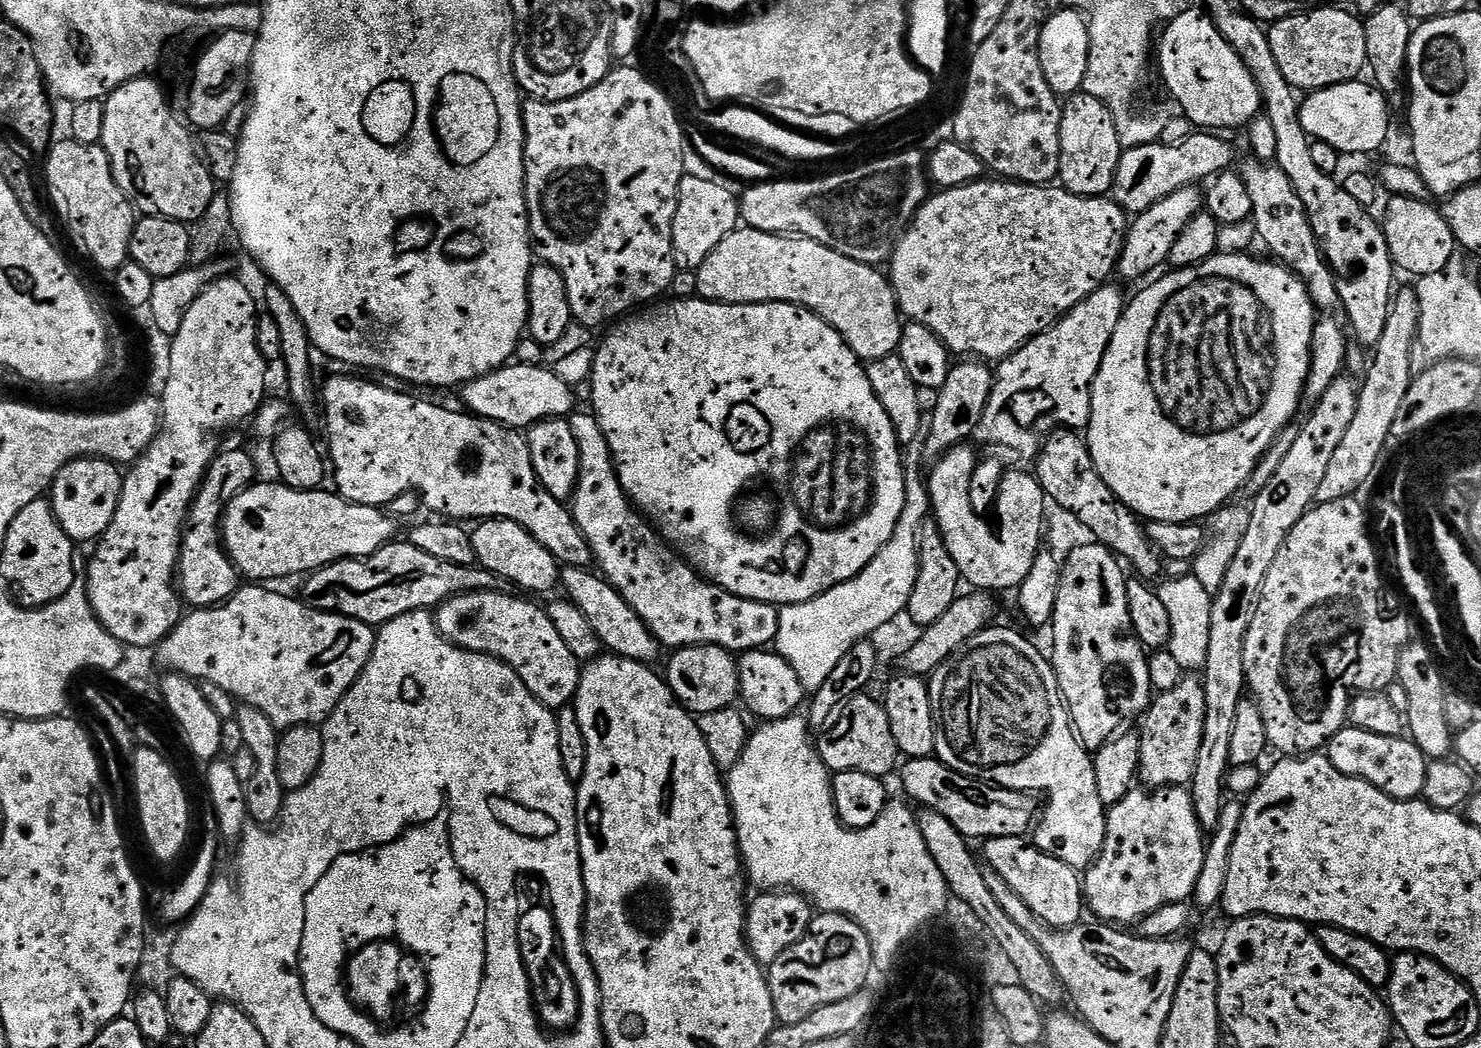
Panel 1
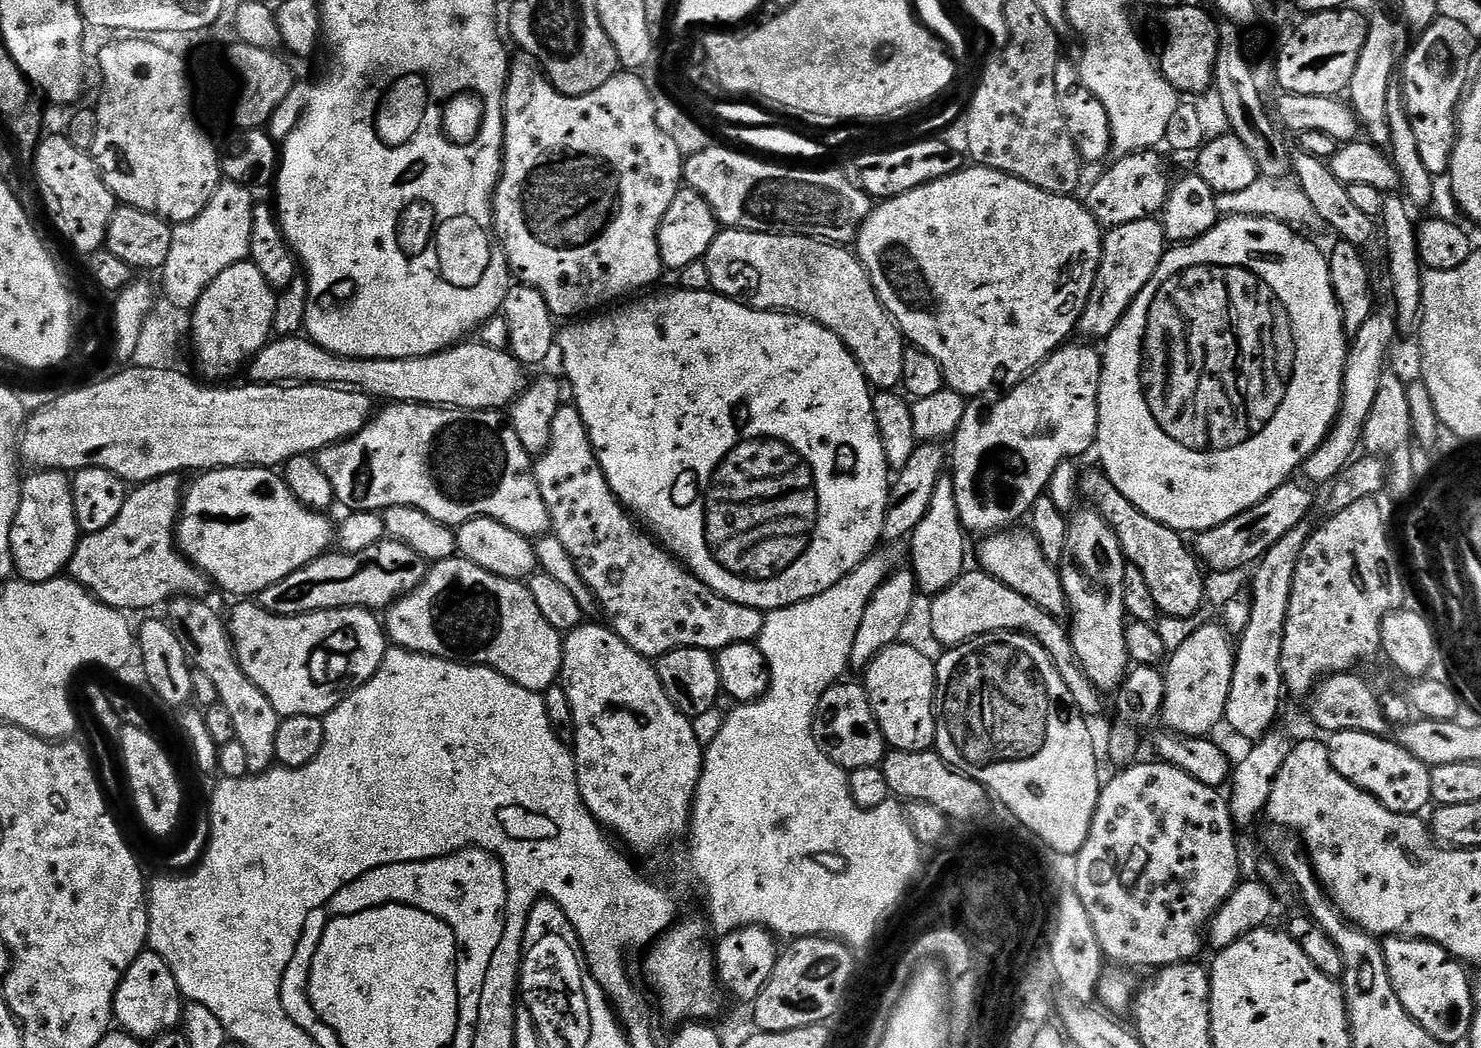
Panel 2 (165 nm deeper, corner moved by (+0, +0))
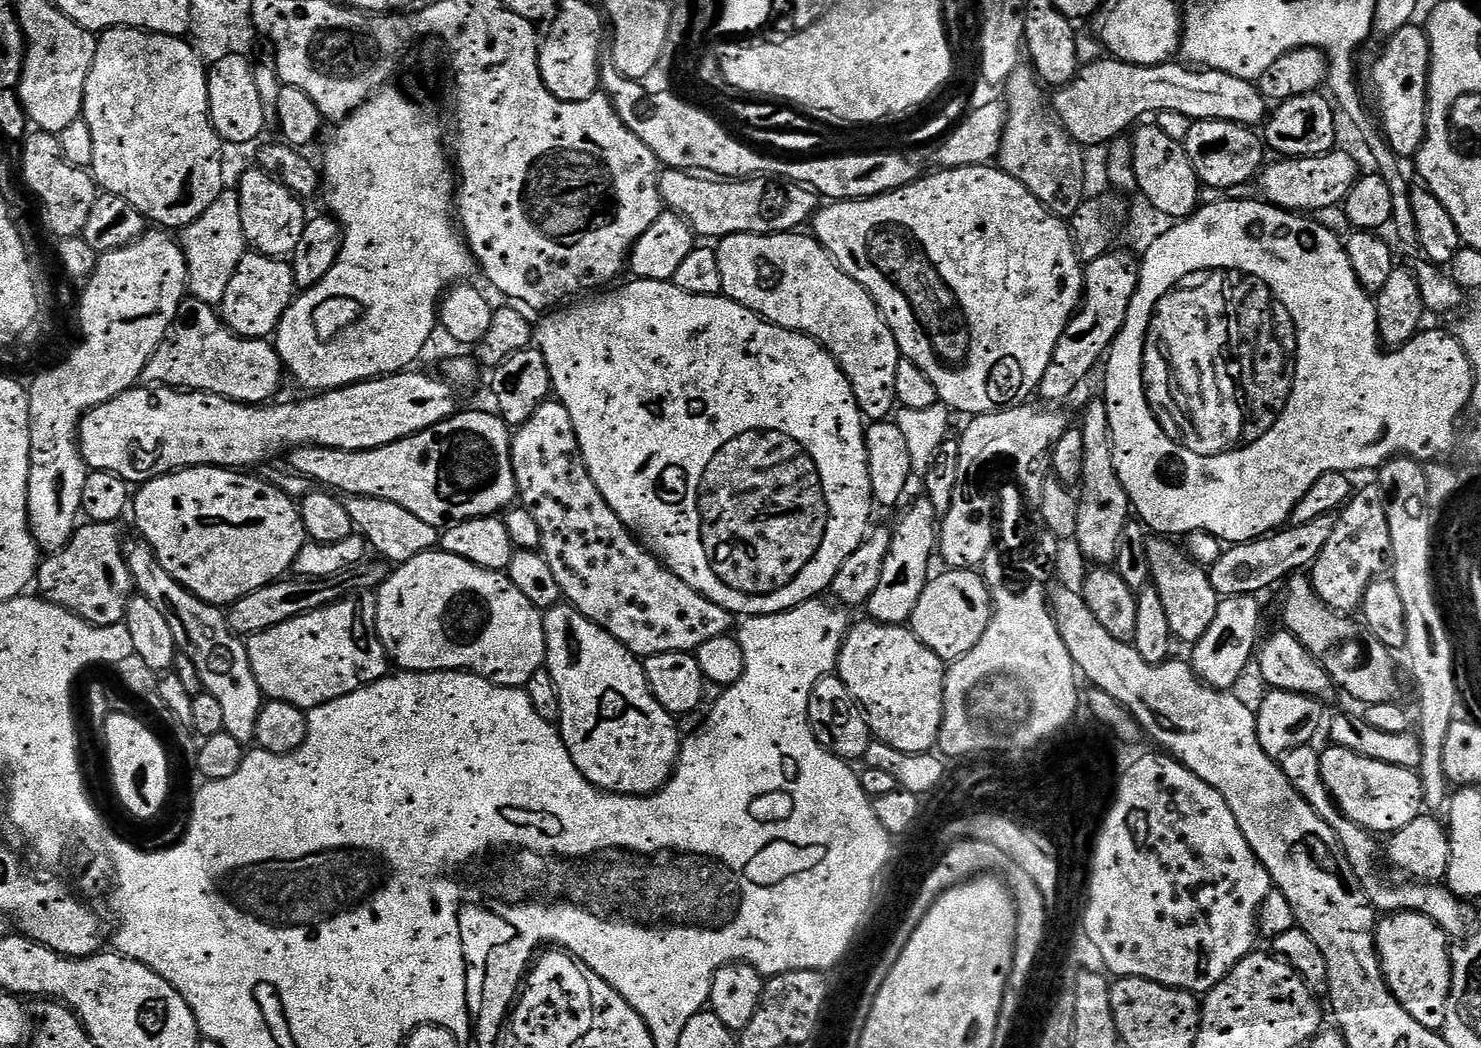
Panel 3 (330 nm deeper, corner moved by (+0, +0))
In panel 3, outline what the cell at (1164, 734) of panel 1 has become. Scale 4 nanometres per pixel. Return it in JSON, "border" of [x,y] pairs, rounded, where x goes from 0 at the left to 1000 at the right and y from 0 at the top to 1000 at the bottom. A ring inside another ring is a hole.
{"border":[[[827,569],[824,573],[822,582],[820,586],[820,594],[817,594],[817,601],[812,605],[812,609],[808,615],[804,615],[804,633],[805,640],[816,654],[816,656],[824,658],[834,657],[834,653],[840,645],[840,640],[843,637],[843,633],[846,633],[847,623],[851,614],[851,607],[851,575],[847,569]]]}

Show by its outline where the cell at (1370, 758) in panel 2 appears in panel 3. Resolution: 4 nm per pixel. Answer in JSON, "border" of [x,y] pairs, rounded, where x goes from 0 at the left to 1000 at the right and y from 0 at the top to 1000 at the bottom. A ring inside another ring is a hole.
{"border":[[[897,712],[891,718],[894,749],[902,764],[905,778],[927,796],[939,796],[955,784],[963,771],[958,736],[939,731],[939,727],[928,727],[914,716]]]}

